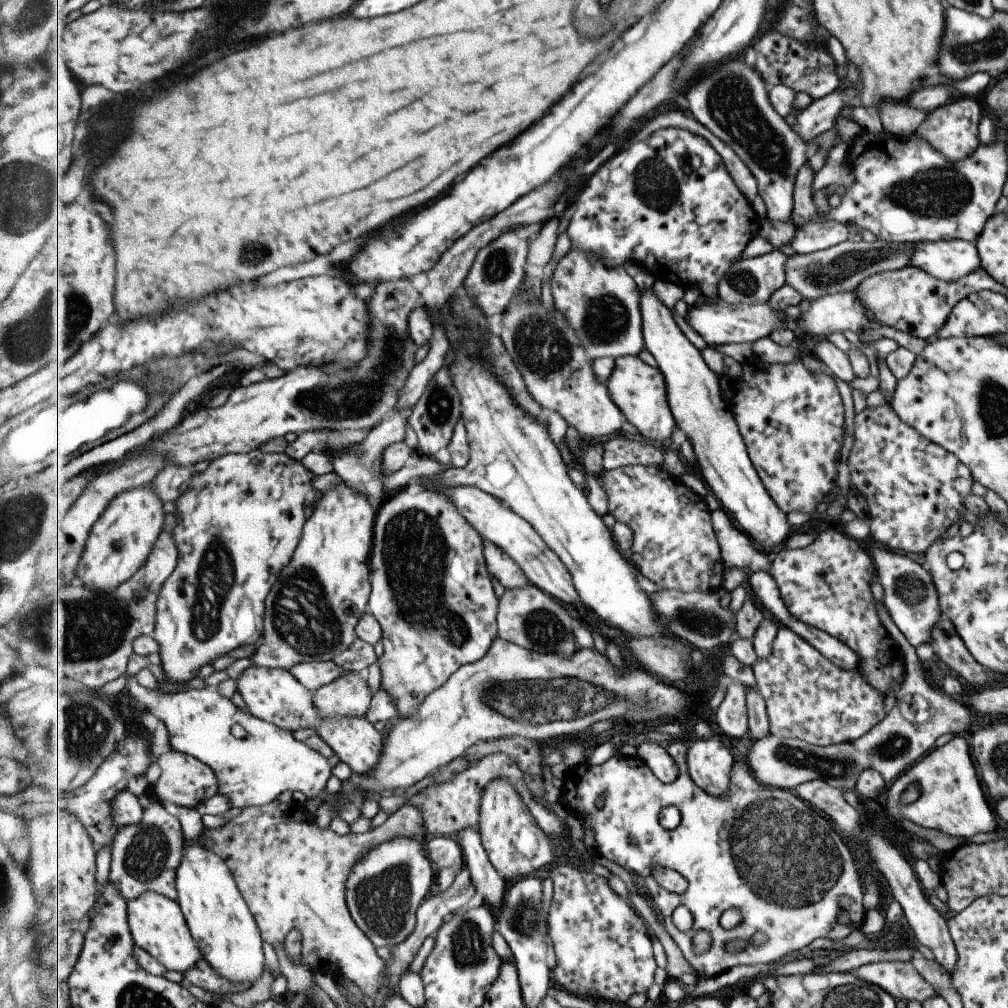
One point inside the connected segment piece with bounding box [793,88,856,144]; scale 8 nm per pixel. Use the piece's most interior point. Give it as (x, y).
(820, 115)

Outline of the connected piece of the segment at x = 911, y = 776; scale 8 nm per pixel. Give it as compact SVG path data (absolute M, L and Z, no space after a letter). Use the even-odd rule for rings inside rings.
M954 735L943 746L934 747L918 761L903 769L888 788L887 802L881 803L889 819L894 822L895 817L899 816L921 828L939 830L947 836L959 836L965 841L973 834L995 831L1000 824L985 801L977 774L969 760L967 745L964 739ZM909 784L917 784L919 795L914 802L902 805L899 803L899 795Z

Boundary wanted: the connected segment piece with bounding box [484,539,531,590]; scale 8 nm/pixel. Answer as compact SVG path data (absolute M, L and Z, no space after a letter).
M484 539L486 563L490 574L507 589L518 589L531 584L525 571L507 551Z

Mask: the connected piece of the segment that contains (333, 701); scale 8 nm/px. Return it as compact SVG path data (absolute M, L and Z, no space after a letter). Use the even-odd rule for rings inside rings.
M349 673L315 691L314 703L321 717L365 717L373 697L365 673Z

